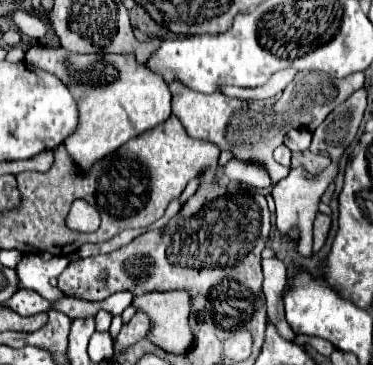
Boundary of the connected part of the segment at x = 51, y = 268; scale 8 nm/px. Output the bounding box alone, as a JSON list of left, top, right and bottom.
[17,254,70,300]

